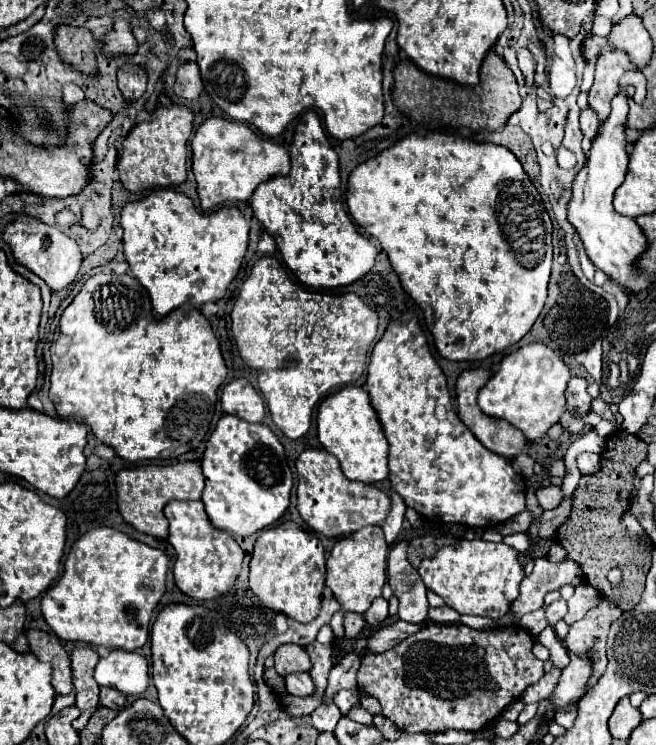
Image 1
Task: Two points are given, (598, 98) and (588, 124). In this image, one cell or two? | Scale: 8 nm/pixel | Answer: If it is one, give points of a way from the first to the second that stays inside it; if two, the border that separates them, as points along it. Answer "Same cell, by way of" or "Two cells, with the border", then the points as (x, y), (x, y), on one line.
Two cells, with the border (588, 107), (593, 108), (593, 110), (597, 112), (597, 116), (599, 117), (600, 121)

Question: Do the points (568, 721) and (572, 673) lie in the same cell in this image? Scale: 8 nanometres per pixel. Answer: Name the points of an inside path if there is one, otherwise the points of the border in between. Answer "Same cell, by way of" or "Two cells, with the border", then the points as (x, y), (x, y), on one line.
Two cells, with the border (554, 720), (554, 717), (556, 716), (556, 713), (558, 711), (561, 711), (562, 709), (568, 709), (570, 703), (572, 702), (577, 704)

